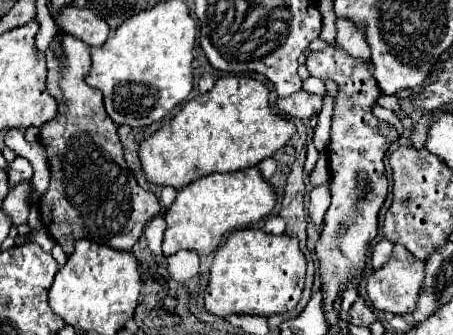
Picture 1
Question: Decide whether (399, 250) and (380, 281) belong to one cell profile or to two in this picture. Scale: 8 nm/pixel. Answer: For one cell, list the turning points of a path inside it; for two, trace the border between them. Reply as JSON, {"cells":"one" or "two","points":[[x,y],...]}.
{"cells":"one","points":[[403,263]]}

